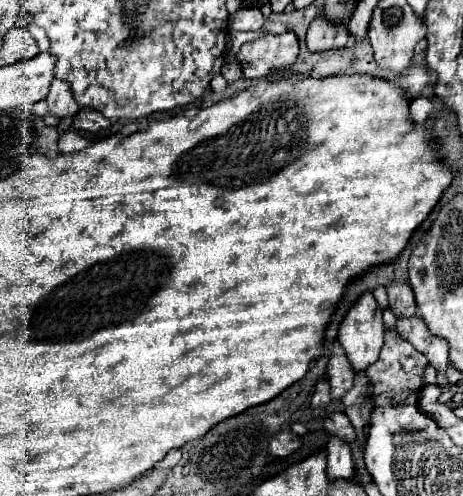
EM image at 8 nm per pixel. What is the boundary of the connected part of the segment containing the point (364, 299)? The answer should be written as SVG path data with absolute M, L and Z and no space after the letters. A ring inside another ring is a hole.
M370 291L360 295L344 315L338 327L338 341L354 371L364 371L378 359L384 343L384 323L382 309Z

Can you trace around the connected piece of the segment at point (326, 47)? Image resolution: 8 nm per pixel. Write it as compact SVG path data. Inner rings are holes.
M316 15L306 35L306 47L310 53L340 51L348 45L346 25L332 25L324 15Z

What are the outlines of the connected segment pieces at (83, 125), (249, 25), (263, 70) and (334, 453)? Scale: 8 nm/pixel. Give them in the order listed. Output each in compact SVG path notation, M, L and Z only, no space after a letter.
M80 109L78 115L74 117L74 129L80 129L80 131L96 133L100 129L106 129L108 125L110 121L106 117L100 117L100 113L94 109Z
M242 7L230 15L230 31L258 31L264 25L264 17L256 7Z
M294 31L282 35L262 35L260 39L242 45L238 51L242 73L248 79L268 77L274 69L288 69L298 59L298 37Z
M330 437L328 443L328 477L344 477L352 479L354 477L354 463L352 463L352 449L350 443L338 437Z

